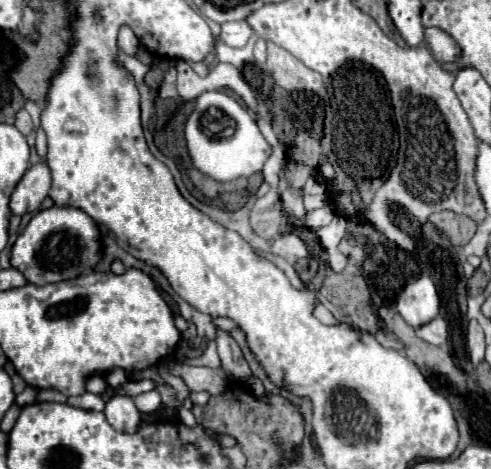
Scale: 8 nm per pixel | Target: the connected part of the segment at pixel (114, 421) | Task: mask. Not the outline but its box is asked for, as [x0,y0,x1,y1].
[104,394,142,432]

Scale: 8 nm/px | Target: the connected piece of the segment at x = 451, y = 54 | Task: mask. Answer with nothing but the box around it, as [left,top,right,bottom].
[426,28,460,62]

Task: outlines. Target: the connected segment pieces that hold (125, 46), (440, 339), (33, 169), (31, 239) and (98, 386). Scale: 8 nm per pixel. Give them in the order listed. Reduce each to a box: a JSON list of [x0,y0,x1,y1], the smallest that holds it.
[[118,26,138,56],[416,318,448,346],[10,162,52,216],[10,206,102,284],[86,376,108,394]]

